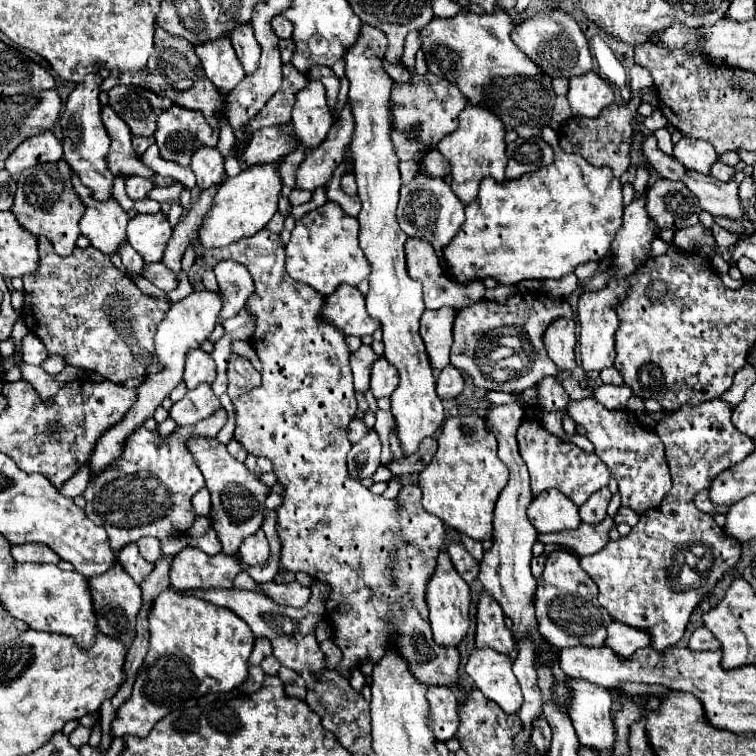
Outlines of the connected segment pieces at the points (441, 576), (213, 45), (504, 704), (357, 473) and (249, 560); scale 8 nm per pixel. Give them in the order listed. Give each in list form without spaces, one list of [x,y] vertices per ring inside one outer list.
[[[440,552],[438,556],[438,566],[434,576],[428,582],[426,588],[426,602],[430,608],[430,624],[432,624],[432,632],[434,632],[434,640],[440,646],[458,646],[466,634],[468,634],[468,626],[470,626],[470,586],[462,580],[462,576],[454,570],[450,558],[446,552]]]
[[[228,38],[200,44],[196,46],[196,54],[204,66],[206,76],[220,90],[222,96],[228,94],[244,78],[244,70]]]
[[[474,648],[466,672],[474,680],[476,688],[490,700],[494,700],[506,714],[516,714],[522,706],[522,692],[518,678],[512,672],[512,660],[496,650]]]
[[[372,430],[348,452],[348,474],[356,480],[372,478],[380,466],[380,438]]]
[[[258,530],[258,534],[252,534],[250,538],[244,538],[240,550],[238,550],[242,562],[246,562],[248,566],[256,566],[256,564],[264,564],[268,560],[268,540],[264,536],[262,530]]]

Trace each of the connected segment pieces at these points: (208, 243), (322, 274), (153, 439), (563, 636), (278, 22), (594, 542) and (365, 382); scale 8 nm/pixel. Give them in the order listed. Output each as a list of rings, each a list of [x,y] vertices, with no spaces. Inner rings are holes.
[[[278,158],[274,162],[254,164],[242,170],[238,176],[226,178],[226,182],[218,188],[214,204],[200,228],[200,242],[204,244],[204,248],[228,246],[238,238],[256,234],[270,222],[270,218],[278,210],[278,196],[282,192],[282,176],[280,176],[282,162],[284,158]]]
[[[326,202],[296,220],[296,228],[286,246],[286,270],[296,282],[308,284],[324,296],[332,294],[340,284],[358,286],[370,274],[370,266],[358,246],[358,220],[344,214],[334,202]]]
[[[220,408],[196,426],[176,428],[168,440],[162,440],[156,430],[150,432],[144,426],[138,426],[138,430],[130,434],[130,440],[126,440],[122,454],[106,470],[92,476],[84,492],[84,510],[94,524],[106,528],[110,546],[114,546],[116,552],[142,536],[154,536],[158,540],[166,536],[182,536],[192,526],[194,510],[190,498],[206,484],[192,454],[186,450],[186,440],[192,434],[214,438],[224,424],[226,410]]]
[[[554,550],[546,556],[544,572],[538,578],[536,618],[540,634],[558,650],[566,646],[602,646],[606,626],[612,622],[610,612],[598,602],[598,586],[582,570],[578,558],[566,550]]]
[[[282,16],[272,18],[272,28],[274,28],[274,32],[280,38],[290,38],[292,36],[292,22],[286,20],[286,18],[282,18]]]
[[[606,516],[600,524],[580,524],[574,530],[566,530],[562,534],[538,534],[538,540],[544,544],[566,544],[578,552],[578,556],[584,554],[594,554],[602,550],[610,542],[608,532],[614,528],[614,518]]]
[[[360,346],[356,352],[350,354],[350,368],[354,374],[354,388],[358,392],[366,392],[370,386],[370,370],[372,364],[380,356],[372,350],[372,346]]]

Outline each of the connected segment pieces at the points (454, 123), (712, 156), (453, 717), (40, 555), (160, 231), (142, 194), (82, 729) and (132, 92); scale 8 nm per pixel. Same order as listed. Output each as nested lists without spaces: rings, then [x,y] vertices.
[[[412,74],[408,82],[394,82],[390,92],[390,112],[394,114],[394,130],[404,130],[408,134],[412,130],[418,130],[412,138],[422,142],[426,148],[436,148],[446,134],[452,134],[458,128],[458,114],[464,110],[464,106],[466,98],[458,90],[458,86],[444,78],[438,78],[436,74]]]
[[[684,136],[678,144],[674,144],[674,156],[690,170],[698,170],[700,174],[710,174],[710,166],[718,160],[716,150],[698,138]]]
[[[428,686],[426,698],[430,702],[430,712],[432,712],[430,728],[434,730],[434,736],[440,742],[454,738],[460,726],[458,702],[454,692],[446,686]]]
[[[24,544],[12,546],[12,558],[18,564],[58,564],[60,558],[48,546],[42,544]]]
[[[138,214],[128,222],[128,244],[142,256],[146,264],[160,262],[166,242],[172,236],[172,228],[166,216],[160,214]]]
[[[128,176],[126,178],[126,194],[132,200],[144,200],[152,188],[154,188],[154,184],[146,178],[140,178],[140,176]]]
[[[78,726],[68,738],[70,738],[70,744],[74,744],[74,748],[80,750],[88,742],[90,734],[92,734],[92,726]]]
[[[114,86],[108,98],[108,106],[130,126],[134,136],[152,136],[158,114],[172,106],[168,98],[140,86]]]

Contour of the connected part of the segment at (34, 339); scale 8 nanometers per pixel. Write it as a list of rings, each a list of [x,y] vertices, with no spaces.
[[[28,332],[28,334],[22,338],[22,360],[24,360],[26,364],[40,366],[46,358],[48,358],[48,352],[46,352],[42,340],[40,340],[36,334]]]

